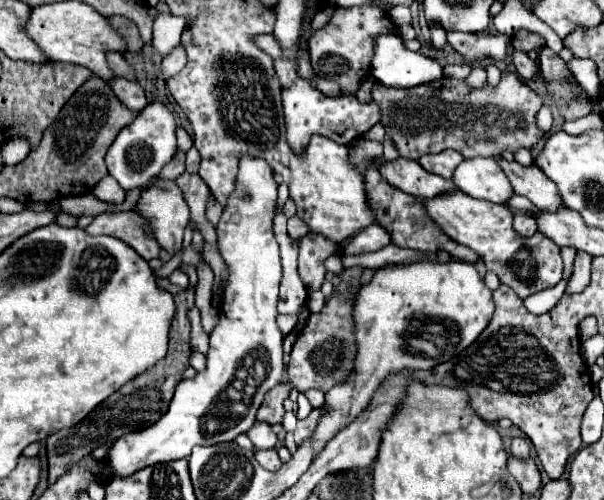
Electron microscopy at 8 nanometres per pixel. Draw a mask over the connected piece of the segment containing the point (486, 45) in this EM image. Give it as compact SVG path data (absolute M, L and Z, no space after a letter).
M449 32L449 44L453 50L457 50L461 56L465 56L467 62L481 62L485 58L505 60L507 58L507 36L483 36L483 34L461 34L461 32Z

